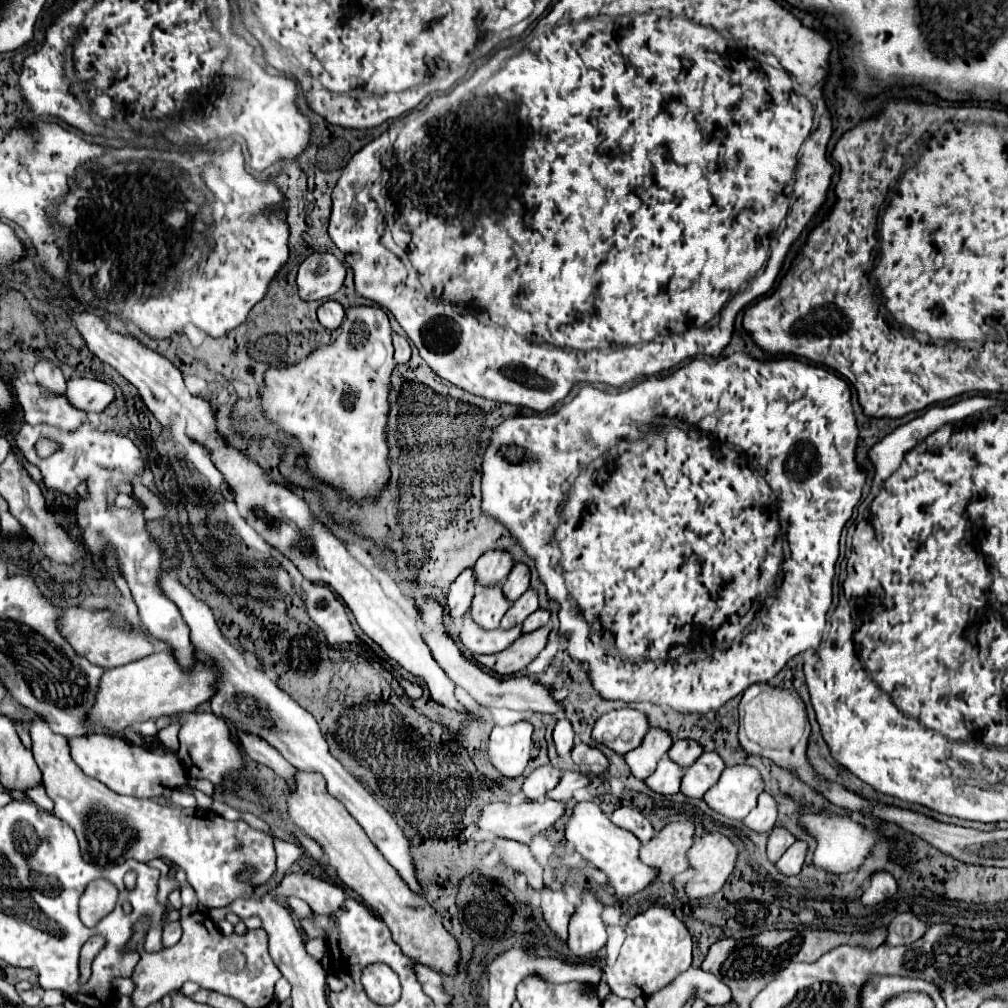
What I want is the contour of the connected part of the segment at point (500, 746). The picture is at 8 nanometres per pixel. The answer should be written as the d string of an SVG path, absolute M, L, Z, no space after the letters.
M516 722L512 726L496 726L490 736L490 764L506 778L516 778L524 772L532 748L532 724Z

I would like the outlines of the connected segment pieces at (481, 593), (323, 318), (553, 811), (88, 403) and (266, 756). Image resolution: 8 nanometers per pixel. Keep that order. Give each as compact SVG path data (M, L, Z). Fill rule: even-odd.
M476 586L472 608L468 616L478 622L480 628L492 630L498 628L504 612L510 608L510 602L504 598L502 586Z
M326 300L318 308L318 320L326 328L338 328L342 324L342 320L344 320L344 308L342 308L342 304L336 302L336 300Z
M554 800L524 802L518 806L510 806L506 802L492 802L478 812L476 826L502 838L530 842L534 834L550 828L562 816L562 812L564 806Z
M74 378L74 380L68 380L66 398L78 410L102 412L114 400L114 388L100 380Z
M238 732L238 742L242 744L242 750L248 754L248 758L272 768L286 784L290 790L294 790L296 782L296 768L292 768L292 764L276 752L276 748L272 748L268 742L264 742L262 738L254 736L254 734L244 734L244 732Z

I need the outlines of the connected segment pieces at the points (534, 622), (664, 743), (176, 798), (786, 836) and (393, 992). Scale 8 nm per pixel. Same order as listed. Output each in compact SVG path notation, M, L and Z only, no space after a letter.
M536 610L536 612L530 614L530 616L526 618L526 622L522 624L522 632L524 632L524 634L526 634L526 632L534 632L534 630L546 626L548 620L550 620L550 614L548 614L546 610Z
M652 728L644 736L644 742L638 746L638 750L632 750L624 756L630 772L636 778L646 780L656 770L658 760L668 752L670 746L672 746L672 736L660 728Z
M172 790L172 802L182 808L196 808L196 798L192 794L186 794L180 790Z
M774 828L768 836L768 844L766 844L766 856L768 856L768 862L778 862L780 856L788 850L788 846L792 846L794 836L784 830L784 828Z
M366 966L362 970L361 983L368 998L376 1004L392 1004L400 998L400 981L390 966Z

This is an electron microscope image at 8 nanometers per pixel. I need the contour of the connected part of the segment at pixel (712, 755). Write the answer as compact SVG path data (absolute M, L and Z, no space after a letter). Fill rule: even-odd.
M704 752L690 768L686 768L680 792L688 798L702 798L716 784L724 770L724 762L716 752Z

